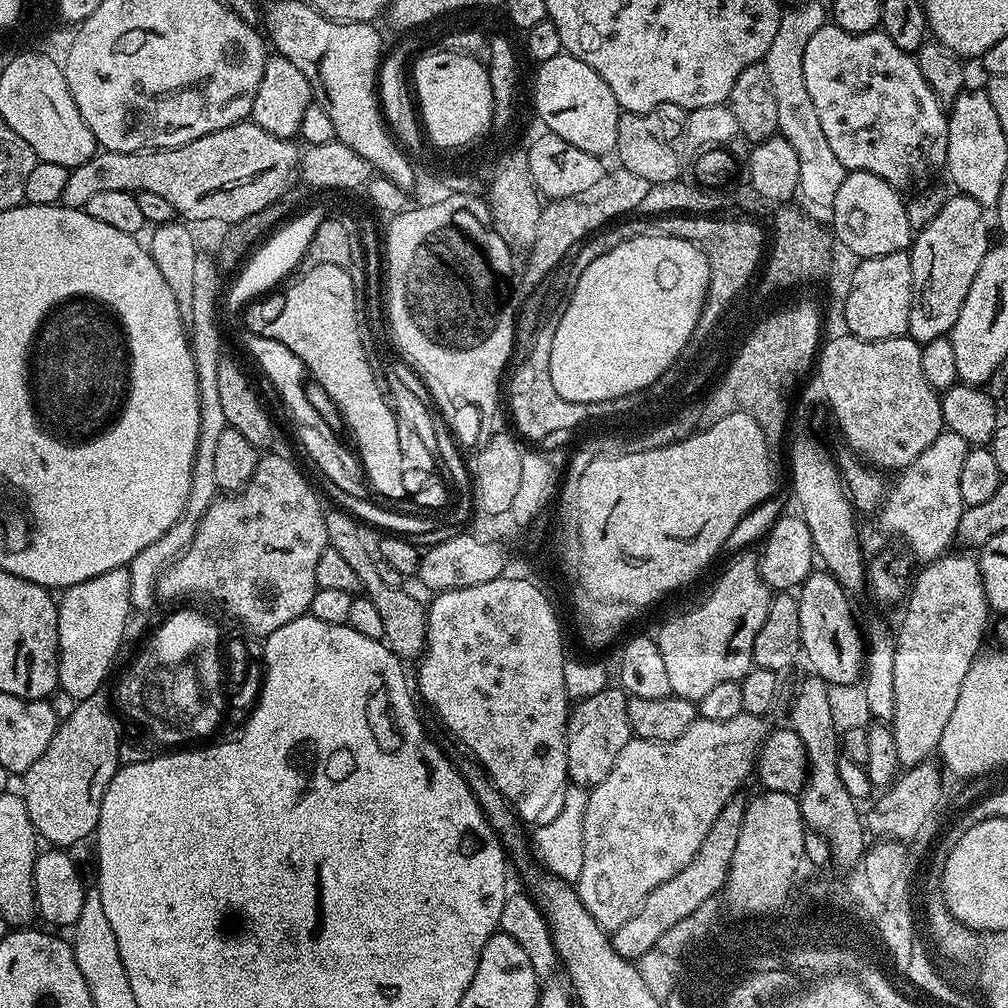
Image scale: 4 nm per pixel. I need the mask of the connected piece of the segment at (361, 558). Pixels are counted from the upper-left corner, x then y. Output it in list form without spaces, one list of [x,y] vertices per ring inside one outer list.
[[[328,510],[324,513],[328,547],[338,550],[338,554],[342,554],[342,559],[354,569],[354,574],[358,574],[361,589],[372,599],[374,607],[382,617],[383,643],[387,644],[389,650],[399,656],[401,661],[409,662],[408,660],[412,659],[415,661],[423,653],[424,644],[428,641],[428,614],[425,605],[423,603],[420,605],[410,593],[404,592],[403,587],[386,586],[386,582],[378,578],[376,560],[373,553],[371,556],[367,546],[364,545],[364,536],[360,533],[361,525],[356,517],[348,515],[343,510],[335,511]]]

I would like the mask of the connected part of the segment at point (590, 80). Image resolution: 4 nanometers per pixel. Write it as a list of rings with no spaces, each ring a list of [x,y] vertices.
[[[567,54],[550,58],[550,62],[539,65],[536,71],[536,112],[540,115],[543,127],[549,132],[558,134],[558,138],[566,138],[570,146],[578,146],[578,150],[586,150],[590,154],[603,157],[604,152],[611,153],[616,147],[618,138],[618,122],[622,109],[614,94],[610,94],[610,86],[586,62]]]

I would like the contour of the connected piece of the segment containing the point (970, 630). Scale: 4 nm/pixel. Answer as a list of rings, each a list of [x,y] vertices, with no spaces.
[[[949,551],[937,556],[923,565],[912,584],[912,593],[908,596],[908,605],[904,608],[904,617],[900,628],[895,629],[896,649],[894,650],[894,712],[890,727],[894,734],[894,747],[898,752],[901,769],[907,770],[915,764],[923,764],[928,756],[937,751],[942,733],[946,731],[946,722],[958,706],[958,694],[962,694],[962,682],[970,674],[970,666],[981,655],[984,644],[984,631],[989,631],[990,609],[982,586],[980,562],[975,555],[967,551]]]

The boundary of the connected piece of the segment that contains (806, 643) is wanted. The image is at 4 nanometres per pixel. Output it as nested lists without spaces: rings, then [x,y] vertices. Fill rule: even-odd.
[[[814,570],[798,589],[798,623],[802,630],[802,656],[815,675],[828,685],[856,684],[865,671],[866,640],[852,621],[849,593],[827,570]]]

